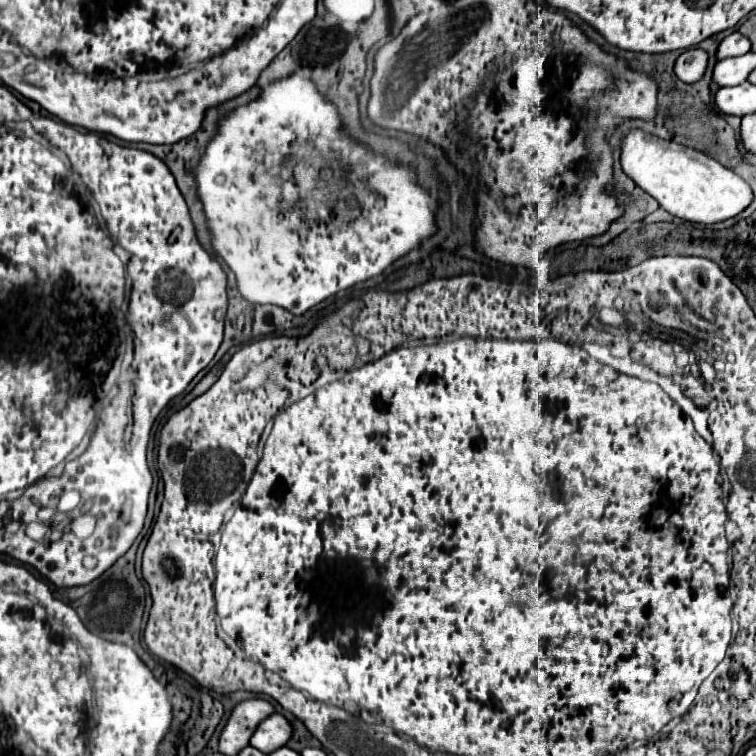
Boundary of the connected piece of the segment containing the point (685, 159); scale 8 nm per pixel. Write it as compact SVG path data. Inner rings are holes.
M634 130L626 136L622 146L622 168L644 192L658 200L660 208L694 224L710 226L736 218L752 204L754 198L752 188L736 172L710 156L704 156L704 152L660 140L642 130Z

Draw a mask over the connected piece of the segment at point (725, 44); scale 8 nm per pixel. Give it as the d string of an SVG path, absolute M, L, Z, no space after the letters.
M740 32L730 34L728 38L724 38L718 46L718 58L730 58L730 56L742 56L750 50L750 40L746 36L742 36Z

